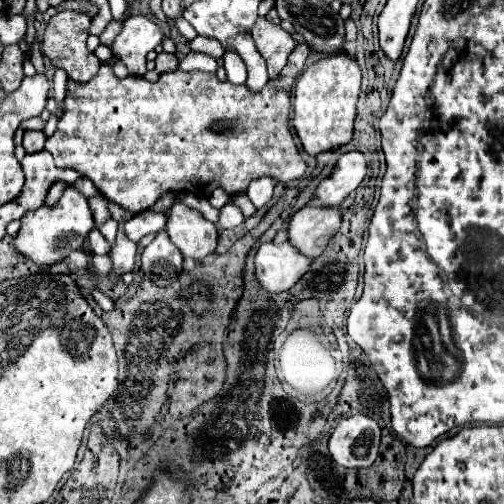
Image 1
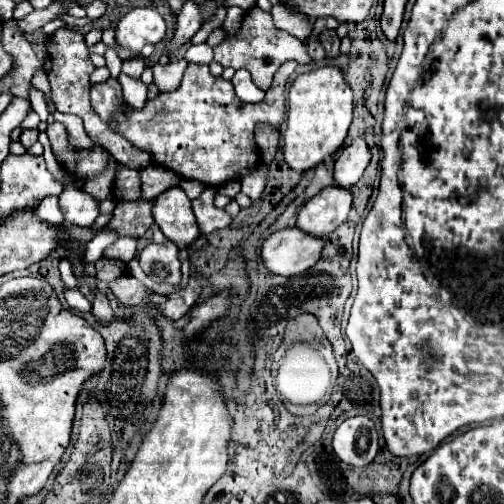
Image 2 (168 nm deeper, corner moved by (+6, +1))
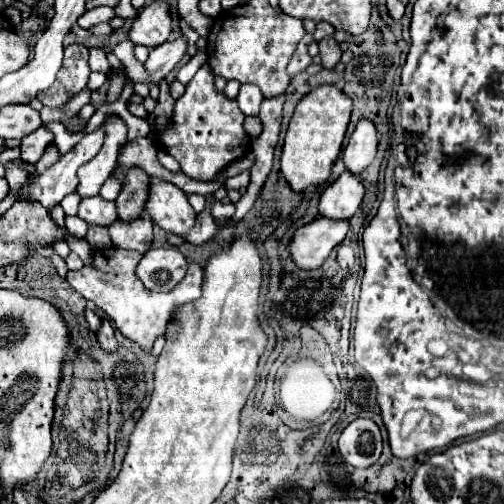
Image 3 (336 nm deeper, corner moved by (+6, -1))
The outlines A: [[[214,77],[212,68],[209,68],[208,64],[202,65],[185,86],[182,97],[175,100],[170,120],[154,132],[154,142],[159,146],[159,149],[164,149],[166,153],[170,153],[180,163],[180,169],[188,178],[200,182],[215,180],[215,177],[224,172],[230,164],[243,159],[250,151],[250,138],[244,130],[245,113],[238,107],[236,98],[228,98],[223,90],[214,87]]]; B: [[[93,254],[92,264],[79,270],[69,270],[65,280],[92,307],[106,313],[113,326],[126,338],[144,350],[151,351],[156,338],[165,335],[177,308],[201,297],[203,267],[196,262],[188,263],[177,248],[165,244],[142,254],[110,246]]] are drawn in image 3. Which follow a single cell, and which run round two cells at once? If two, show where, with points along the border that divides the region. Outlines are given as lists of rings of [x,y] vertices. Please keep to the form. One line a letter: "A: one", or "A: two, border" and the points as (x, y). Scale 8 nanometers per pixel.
A: one
B: two, border (143, 254), (135, 266), (135, 274), (150, 291), (171, 291), (185, 274), (189, 263)

